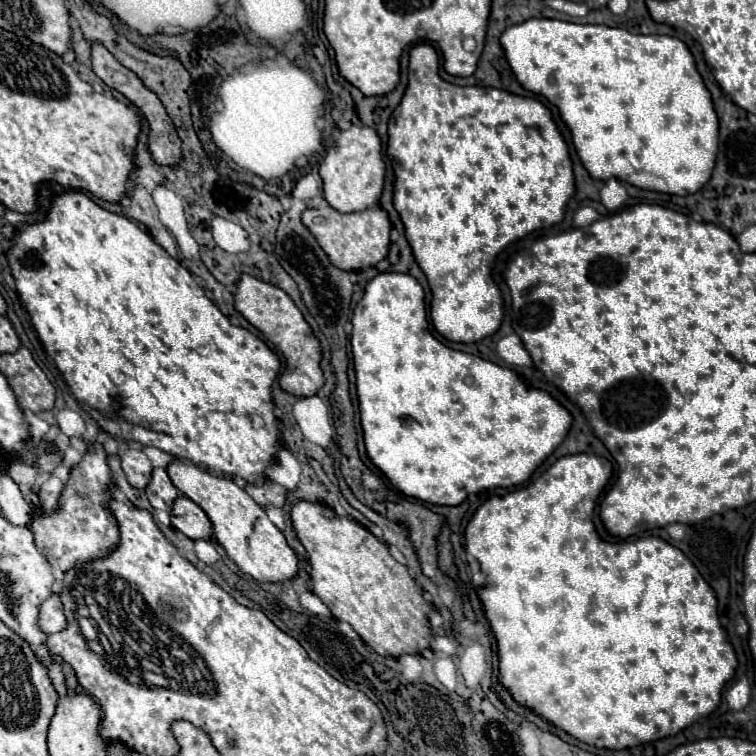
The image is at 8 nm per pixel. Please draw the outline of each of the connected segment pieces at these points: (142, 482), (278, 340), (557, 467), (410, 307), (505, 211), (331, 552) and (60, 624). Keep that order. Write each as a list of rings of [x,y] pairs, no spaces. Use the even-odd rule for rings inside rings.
[[[136,448],[124,450],[120,454],[120,464],[122,464],[122,470],[124,470],[128,482],[134,488],[144,488],[148,484],[150,474],[152,474],[152,462],[148,460],[148,456],[142,450],[136,450]]]
[[[242,274],[240,280],[236,282],[234,308],[256,330],[260,330],[264,334],[264,338],[274,344],[276,350],[280,350],[284,354],[286,366],[278,380],[280,388],[294,396],[314,396],[316,390],[324,384],[324,376],[320,370],[320,344],[314,338],[312,328],[306,324],[302,312],[290,300],[290,296],[272,284],[266,284],[250,274]]]
[[[574,454],[556,460],[538,480],[508,492],[506,496],[492,496],[486,500],[472,520],[466,526],[466,562],[472,574],[472,586],[484,606],[484,614],[490,622],[492,634],[498,642],[498,680],[510,690],[514,700],[534,714],[552,722],[556,728],[566,734],[578,738],[596,748],[608,750],[624,750],[634,748],[644,742],[660,740],[666,736],[674,736],[698,718],[708,716],[720,704],[724,684],[734,676],[734,668],[738,664],[732,644],[726,640],[726,634],[718,622],[716,614],[716,594],[700,576],[696,566],[674,546],[656,536],[638,538],[632,542],[616,542],[608,544],[600,540],[596,528],[592,524],[592,514],[596,506],[598,494],[604,490],[612,476],[612,464],[594,454]]]
[[[384,272],[384,274],[378,274],[376,278],[372,278],[366,284],[364,296],[358,302],[358,306],[354,310],[354,316],[352,316],[350,346],[352,346],[352,358],[354,358],[356,394],[358,394],[360,424],[362,424],[362,430],[364,430],[366,454],[368,454],[370,462],[388,478],[388,482],[396,490],[400,490],[402,494],[406,494],[410,498],[416,498],[416,500],[422,500],[422,502],[428,502],[428,504],[436,504],[436,506],[458,506],[458,504],[462,504],[466,500],[468,494],[490,490],[490,488],[518,486],[518,484],[526,482],[530,478],[530,474],[554,452],[554,448],[564,440],[564,436],[566,436],[566,432],[568,432],[568,428],[572,424],[572,416],[568,414],[566,408],[562,408],[546,392],[526,388],[526,384],[522,382],[522,378],[516,372],[512,372],[508,368],[502,368],[498,364],[492,364],[488,360],[482,360],[478,356],[464,354],[464,352],[458,352],[458,350],[450,350],[442,342],[438,342],[428,330],[424,290],[416,282],[416,278],[412,278],[408,274],[398,274],[398,272],[388,274],[388,272]]]
[[[416,44],[416,46],[410,50],[410,62],[408,62],[408,86],[406,86],[406,92],[404,92],[404,96],[402,96],[400,104],[396,106],[396,110],[392,112],[390,122],[388,122],[388,146],[386,146],[386,154],[388,154],[390,158],[398,158],[398,160],[396,160],[396,164],[394,164],[394,176],[396,176],[396,180],[394,180],[394,198],[392,198],[392,204],[394,204],[396,212],[400,214],[400,220],[402,220],[402,224],[404,224],[404,234],[406,234],[406,240],[408,240],[408,244],[410,244],[410,248],[412,248],[412,254],[414,254],[414,258],[416,258],[418,266],[422,268],[422,272],[424,272],[424,274],[426,274],[426,278],[428,278],[428,286],[430,286],[430,292],[432,292],[430,316],[432,316],[432,324],[434,324],[436,332],[438,332],[438,334],[442,334],[442,336],[444,336],[446,340],[450,340],[450,342],[464,342],[464,344],[478,342],[478,340],[482,340],[482,338],[486,338],[486,336],[494,334],[494,332],[498,330],[500,322],[502,322],[502,296],[500,296],[498,286],[496,286],[496,284],[492,282],[492,278],[490,278],[490,260],[494,260],[494,258],[496,258],[496,254],[498,254],[504,246],[512,244],[512,242],[516,242],[516,240],[520,240],[520,238],[524,238],[526,234],[530,234],[530,232],[534,232],[534,230],[548,228],[548,226],[552,226],[552,224],[562,222],[566,202],[568,202],[568,198],[574,194],[572,162],[570,162],[570,156],[568,156],[566,142],[564,142],[564,138],[560,136],[560,132],[558,132],[558,128],[556,128],[556,124],[554,124],[554,120],[552,120],[550,110],[548,110],[548,108],[546,108],[540,100],[534,100],[534,98],[522,98],[522,96],[514,96],[514,94],[508,94],[508,92],[504,92],[504,90],[496,90],[496,88],[480,88],[480,86],[464,86],[464,88],[460,88],[460,86],[448,84],[448,82],[444,82],[444,80],[440,78],[440,74],[438,74],[438,54],[436,54],[436,50],[434,50],[430,44]]]
[[[308,500],[296,502],[290,510],[290,518],[296,536],[306,548],[308,562],[312,566],[310,570],[312,592],[330,608],[334,618],[348,622],[358,632],[358,636],[382,656],[398,658],[400,654],[416,654],[420,648],[430,648],[428,640],[430,628],[426,614],[432,612],[434,608],[424,602],[406,566],[398,564],[392,558],[386,544],[378,542],[360,522],[348,520],[346,516],[338,516],[332,508],[318,502],[308,502]]]
[[[52,594],[46,602],[42,602],[40,614],[38,614],[38,626],[44,634],[54,634],[54,632],[60,632],[66,628],[62,604],[56,594]]]

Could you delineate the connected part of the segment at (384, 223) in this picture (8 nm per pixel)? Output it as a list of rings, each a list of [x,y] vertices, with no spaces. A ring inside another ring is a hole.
[[[330,206],[310,208],[302,214],[302,224],[314,234],[316,242],[322,246],[326,256],[334,266],[346,272],[360,272],[370,266],[376,266],[386,258],[390,246],[390,220],[380,206],[372,206],[362,212],[340,214]]]

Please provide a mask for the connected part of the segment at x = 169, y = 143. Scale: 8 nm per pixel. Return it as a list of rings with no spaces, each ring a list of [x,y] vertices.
[[[94,44],[94,46],[92,46],[92,70],[96,72],[98,78],[102,78],[102,82],[104,82],[106,86],[110,86],[110,88],[118,90],[120,94],[124,94],[124,96],[142,112],[142,116],[146,118],[148,128],[150,128],[150,132],[148,132],[148,150],[150,150],[150,154],[152,154],[152,160],[154,160],[156,164],[166,164],[166,166],[178,164],[182,142],[180,142],[178,134],[176,134],[176,138],[174,138],[174,124],[172,124],[172,120],[168,118],[168,114],[166,114],[162,102],[156,98],[156,94],[150,92],[150,90],[140,82],[140,78],[138,78],[134,72],[130,72],[128,68],[124,68],[102,44]]]

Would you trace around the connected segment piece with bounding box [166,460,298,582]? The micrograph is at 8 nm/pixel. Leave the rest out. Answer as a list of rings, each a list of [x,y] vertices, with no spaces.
[[[182,460],[170,462],[166,472],[174,486],[180,490],[180,494],[194,500],[206,512],[214,526],[212,538],[224,546],[228,558],[236,562],[236,566],[244,574],[254,576],[254,580],[258,582],[284,582],[296,576],[298,558],[294,550],[286,544],[284,534],[268,520],[260,504],[256,504],[244,488],[236,486],[232,478],[214,476],[204,468]]]

